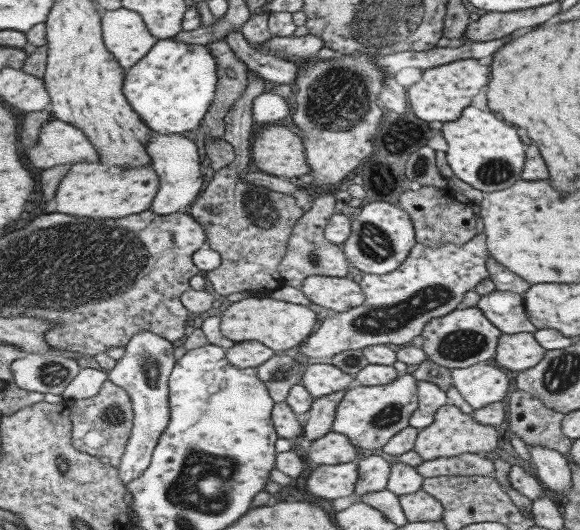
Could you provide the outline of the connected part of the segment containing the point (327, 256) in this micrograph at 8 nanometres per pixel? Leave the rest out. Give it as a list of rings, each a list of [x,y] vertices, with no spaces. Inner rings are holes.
[[[326,194],[315,198],[312,206],[303,212],[291,228],[291,236],[287,240],[285,256],[279,262],[278,271],[284,284],[292,287],[300,286],[307,276],[323,275],[331,277],[345,277],[347,274],[347,261],[340,245],[331,244],[323,236],[323,227],[328,218],[335,212],[335,198],[333,194]]]

